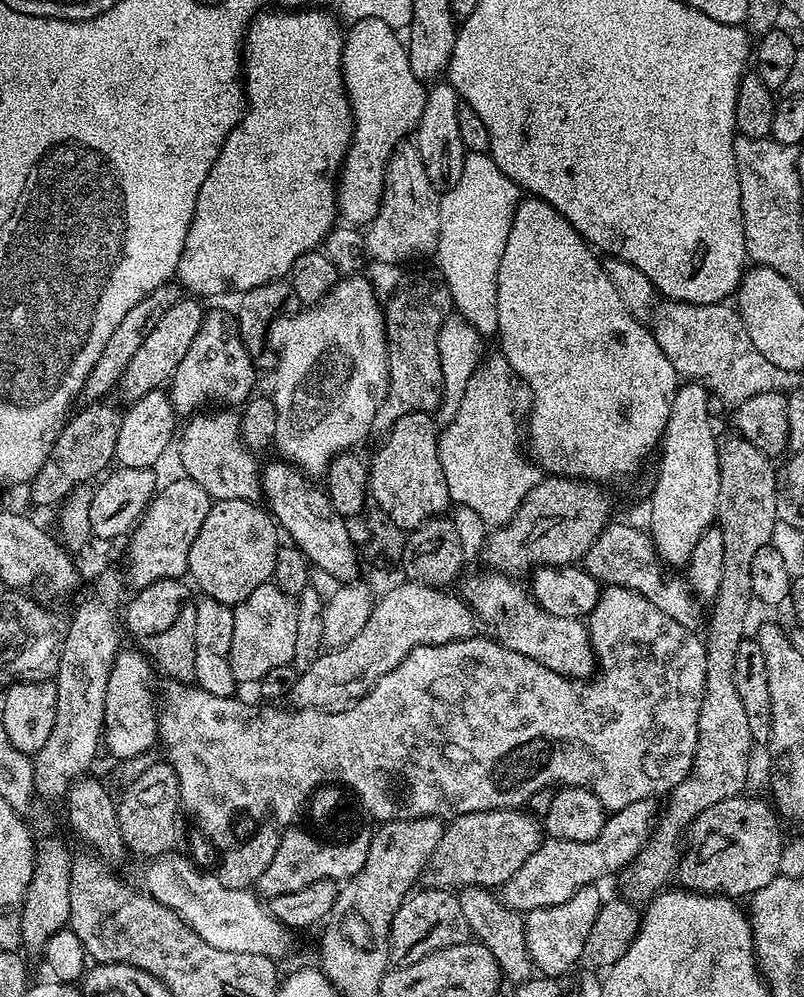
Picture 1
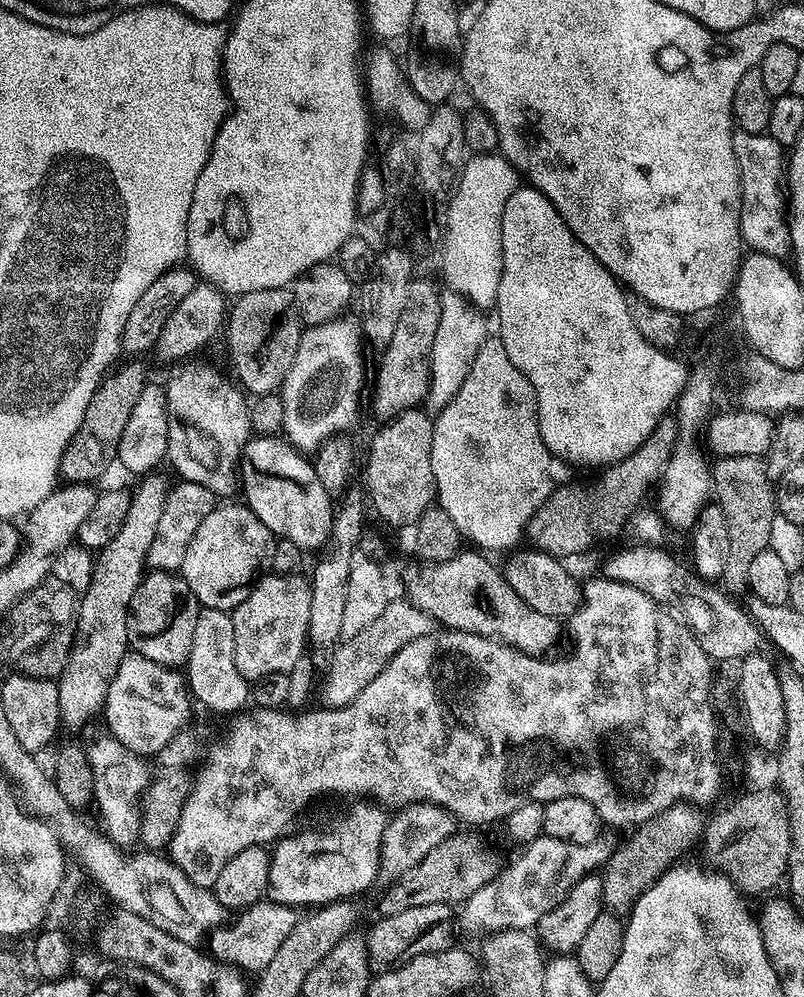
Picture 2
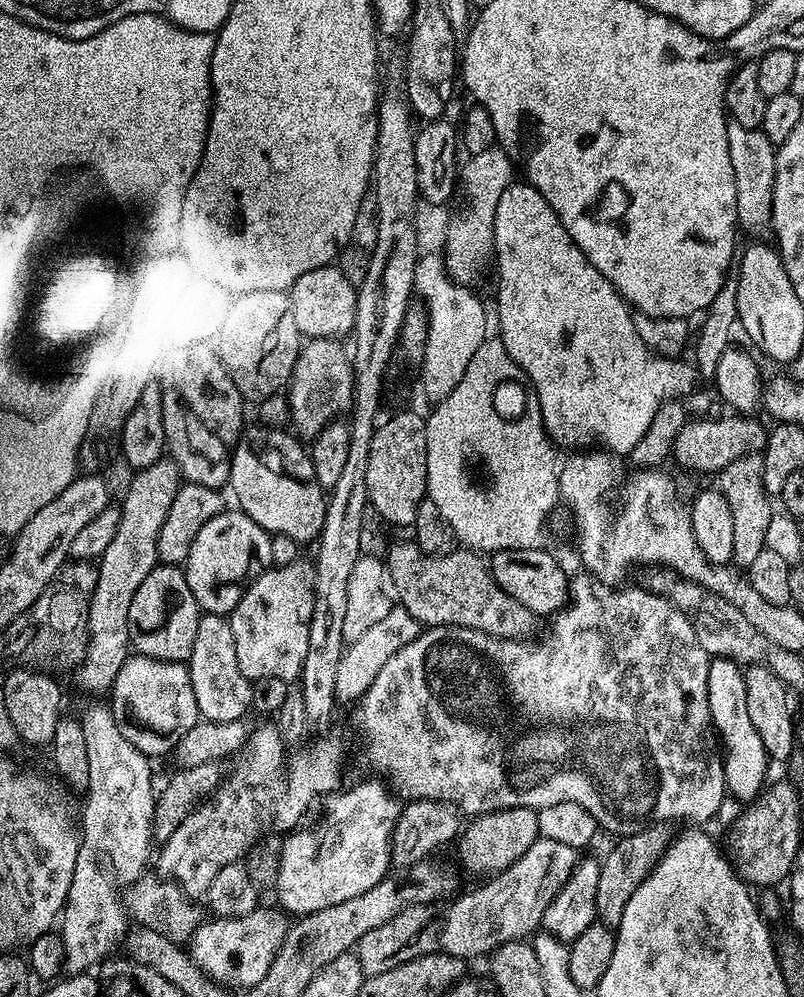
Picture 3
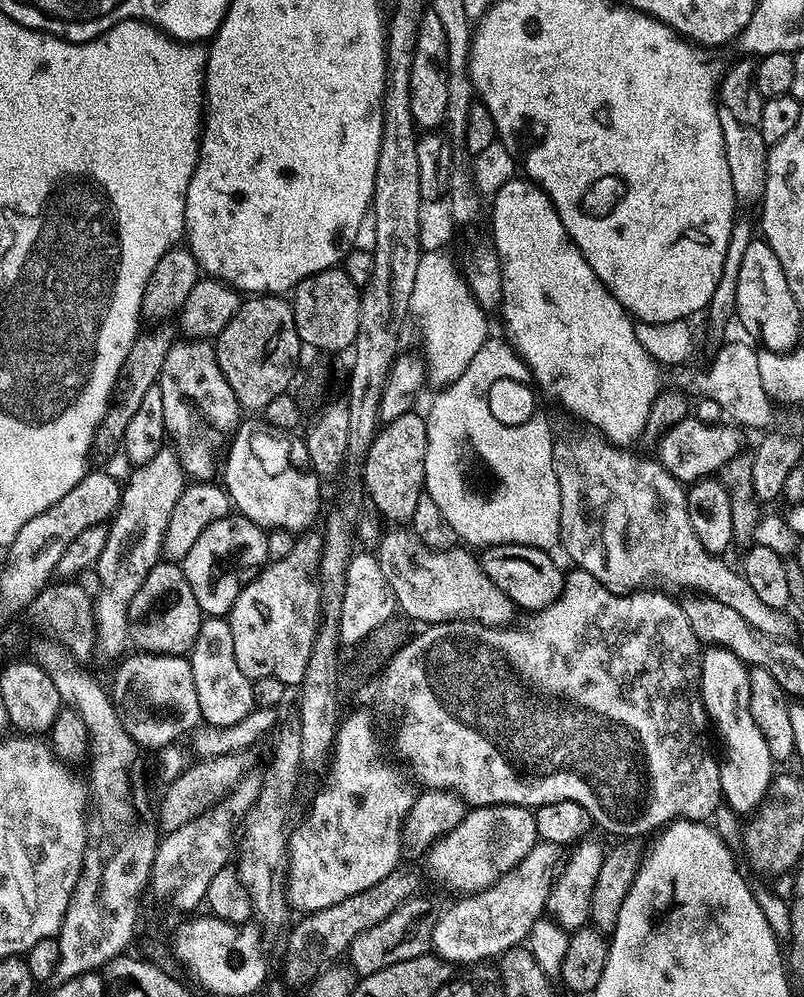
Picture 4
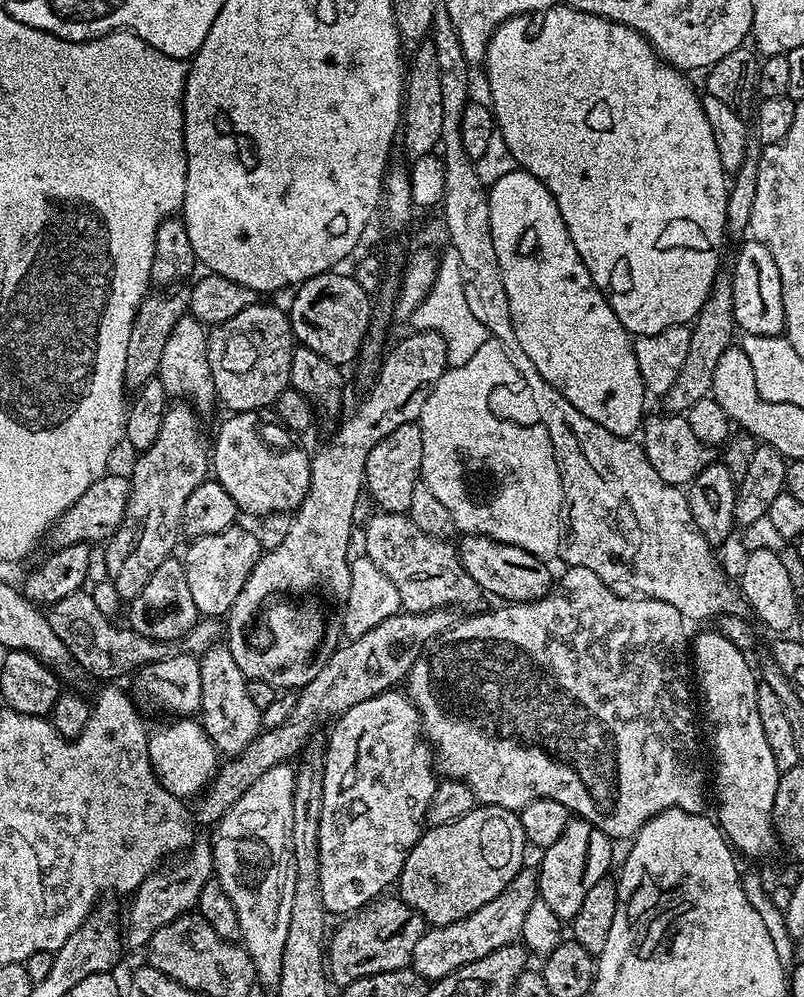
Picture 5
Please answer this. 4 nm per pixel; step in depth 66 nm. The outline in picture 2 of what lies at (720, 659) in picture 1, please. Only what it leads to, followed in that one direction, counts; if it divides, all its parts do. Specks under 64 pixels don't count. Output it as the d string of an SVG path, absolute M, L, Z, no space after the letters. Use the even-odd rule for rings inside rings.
M721 456L711 465L711 471L714 500L719 504L722 514L726 514L726 530L730 530L730 554L726 557L722 588L730 597L740 598L738 596L748 592L750 565L754 563L754 557L770 546L770 526L778 515L774 484L765 461L754 456Z

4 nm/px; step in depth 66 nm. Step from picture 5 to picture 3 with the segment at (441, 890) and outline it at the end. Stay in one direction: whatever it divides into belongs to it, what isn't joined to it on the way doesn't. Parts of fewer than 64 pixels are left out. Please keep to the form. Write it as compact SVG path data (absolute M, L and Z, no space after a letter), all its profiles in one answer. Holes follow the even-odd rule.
M503 808L469 819L458 837L461 862L472 872L495 874L506 870L515 860L522 858L526 850L530 850L534 841L540 839L536 814L534 808Z

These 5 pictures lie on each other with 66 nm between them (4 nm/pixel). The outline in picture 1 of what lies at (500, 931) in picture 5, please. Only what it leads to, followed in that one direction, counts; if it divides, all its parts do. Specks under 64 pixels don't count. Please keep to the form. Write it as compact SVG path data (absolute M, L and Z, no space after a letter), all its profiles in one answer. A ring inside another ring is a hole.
M655 799L630 802L622 810L611 813L602 826L602 834L590 842L545 839L518 866L518 870L502 886L502 899L514 912L527 914L539 908L548 908L566 902L579 888L600 882L603 876L619 873L635 858L651 834L658 819Z

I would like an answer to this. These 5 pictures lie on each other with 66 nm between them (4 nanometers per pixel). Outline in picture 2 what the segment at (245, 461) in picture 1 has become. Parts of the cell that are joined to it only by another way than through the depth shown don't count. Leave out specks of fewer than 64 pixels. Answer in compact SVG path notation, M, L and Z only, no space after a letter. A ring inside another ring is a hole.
M189 363L187 366L184 366L189 366L189 368L182 369L177 376L172 376L169 378L169 380L166 380L166 387L164 389L164 393L166 394L166 402L168 403L168 455L166 460L169 465L172 463L172 468L177 472L178 475L180 475L179 479L181 481L190 484L197 484L198 486L206 486L206 490L210 490L213 496L217 498L232 498L235 497L232 495L234 495L235 492L237 495L238 492L238 469L242 464L244 447L248 445L249 439L253 435L250 404L249 401L244 401L245 393L241 391L241 389L237 387L237 385L233 383L231 379L228 381L226 377L222 376L214 368L210 368L202 364L191 364L192 363Z

